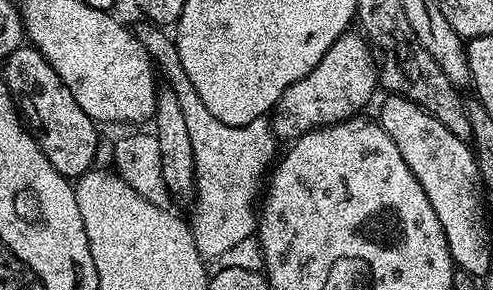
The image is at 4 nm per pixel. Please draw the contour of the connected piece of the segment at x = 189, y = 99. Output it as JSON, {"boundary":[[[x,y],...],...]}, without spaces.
{"boundary":[[[142,18],[139,19],[140,22],[133,24],[132,31],[135,37],[137,37],[138,41],[141,42],[141,45],[144,46],[147,53],[150,54],[151,61],[155,64],[155,67],[165,76],[167,80],[167,85],[171,90],[176,94],[176,98],[178,98],[180,102],[180,107],[182,109],[183,117],[185,117],[185,125],[187,125],[187,131],[189,133],[192,152],[194,154],[194,164],[195,164],[195,178],[196,178],[196,186],[194,193],[194,210],[192,212],[192,218],[190,217],[190,225],[191,232],[193,234],[193,241],[196,242],[196,250],[200,254],[202,260],[204,262],[211,262],[210,260],[216,260],[220,256],[228,253],[230,250],[234,249],[236,246],[240,245],[249,235],[250,237],[255,233],[256,230],[256,208],[253,208],[252,202],[256,196],[256,192],[258,190],[258,186],[260,184],[260,180],[264,178],[265,172],[269,169],[271,162],[275,159],[274,152],[276,150],[276,146],[278,146],[277,139],[275,137],[274,132],[270,128],[270,122],[267,117],[262,117],[260,119],[253,119],[252,122],[246,123],[242,127],[230,127],[224,122],[220,122],[218,118],[213,117],[211,113],[209,113],[208,108],[204,106],[204,102],[200,100],[200,96],[196,94],[195,87],[192,86],[192,82],[188,79],[188,74],[184,71],[183,63],[180,60],[179,50],[177,46],[177,41],[170,35],[170,37],[165,33],[167,32],[163,27],[160,27],[157,24],[153,24],[150,21]]]}

